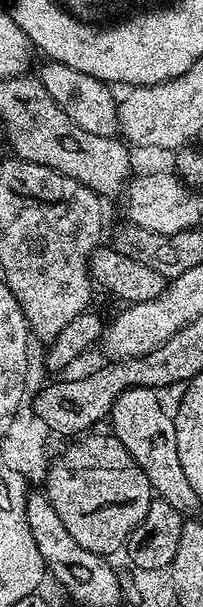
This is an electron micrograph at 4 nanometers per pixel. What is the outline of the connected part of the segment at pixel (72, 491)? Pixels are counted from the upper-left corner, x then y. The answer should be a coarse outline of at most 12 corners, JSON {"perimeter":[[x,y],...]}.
{"perimeter":[[82,436],[43,492],[79,547],[120,550],[155,494],[117,437]]}

